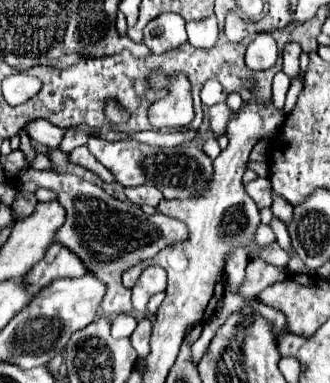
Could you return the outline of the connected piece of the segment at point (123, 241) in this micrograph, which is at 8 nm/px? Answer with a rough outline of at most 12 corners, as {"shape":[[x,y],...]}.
{"shape":[[28,168],[66,208],[56,240],[106,284],[102,312],[130,314],[122,274],[184,242],[188,226],[74,174]]}

